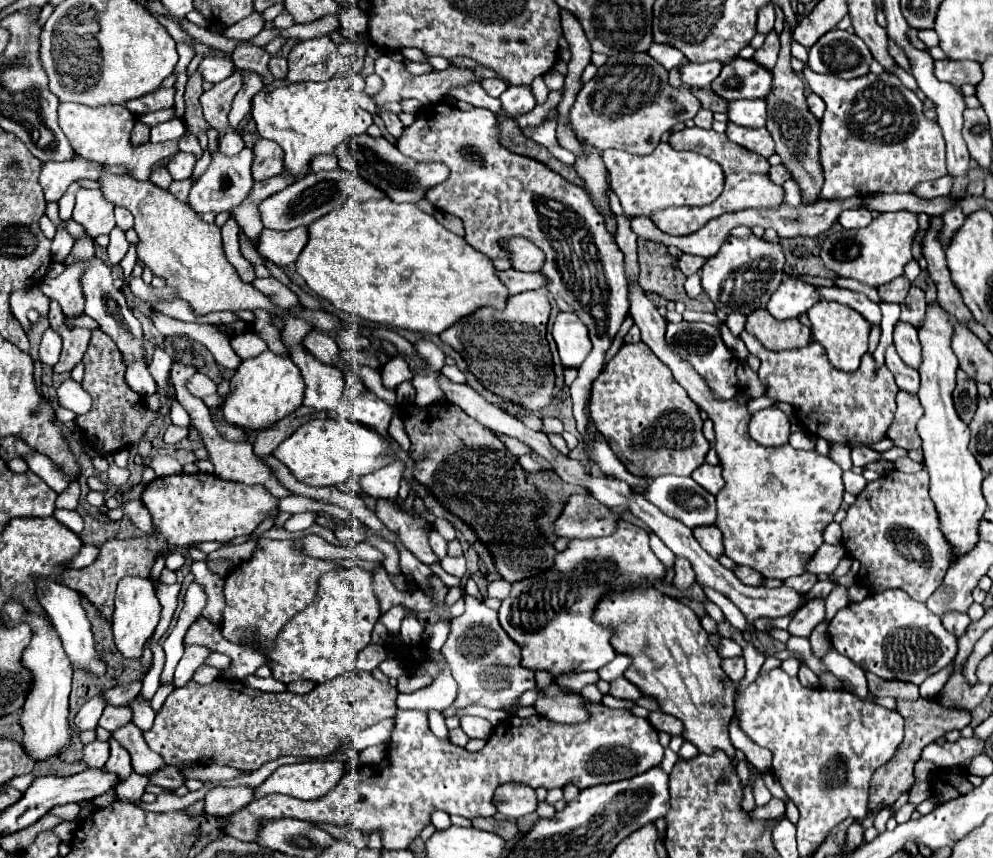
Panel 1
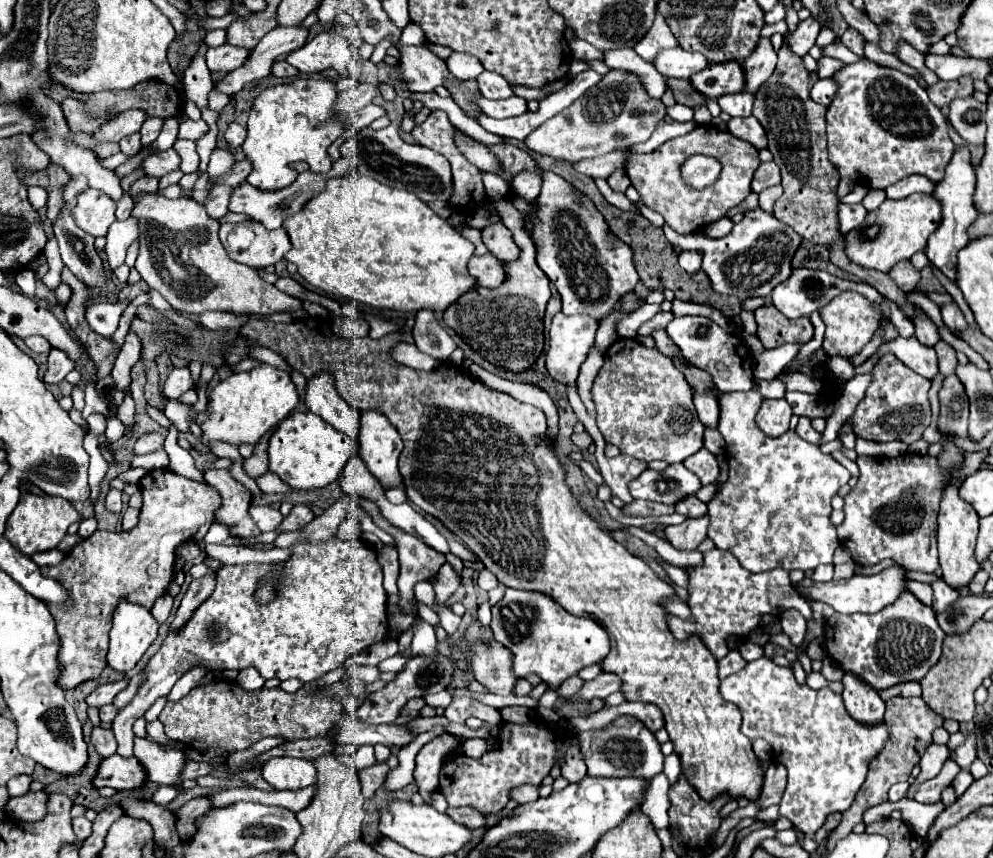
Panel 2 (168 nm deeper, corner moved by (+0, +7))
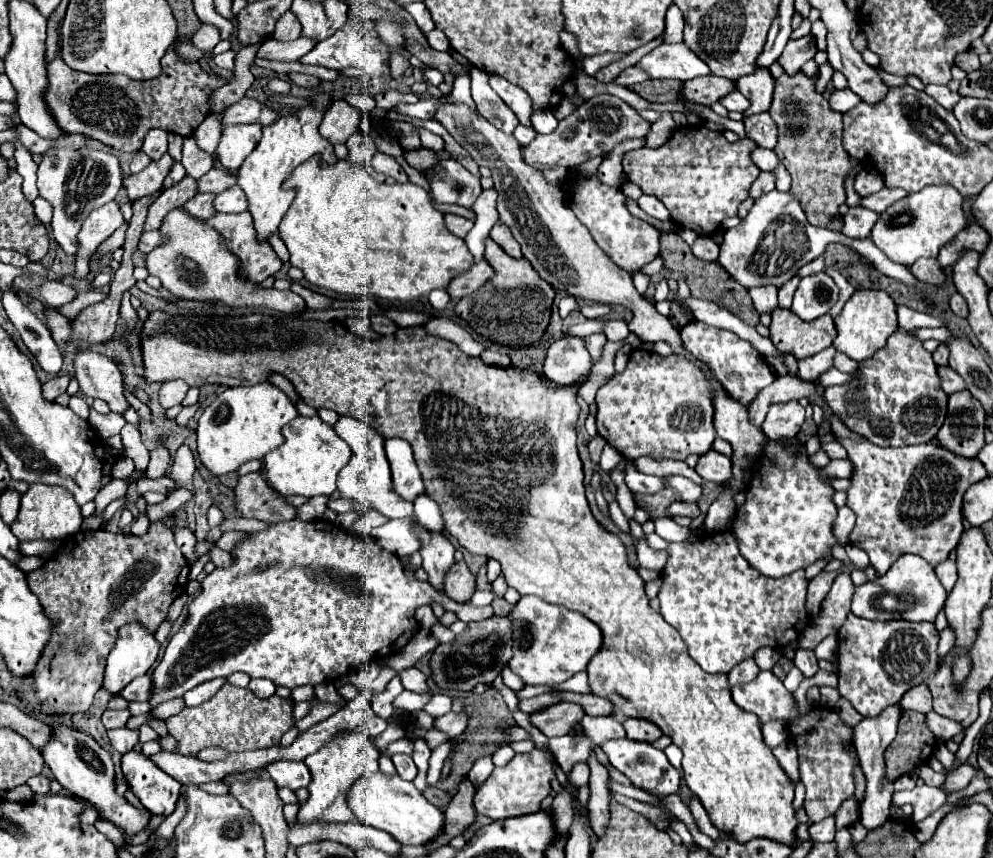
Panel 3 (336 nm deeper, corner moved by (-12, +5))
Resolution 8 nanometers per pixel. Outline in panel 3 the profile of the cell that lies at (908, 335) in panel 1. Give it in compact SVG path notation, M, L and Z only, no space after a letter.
M940 367L940 369L938 369L938 375L940 375L940 381L942 381L942 389L944 389L948 395L966 389L962 377L960 377L956 371L952 371L950 367Z

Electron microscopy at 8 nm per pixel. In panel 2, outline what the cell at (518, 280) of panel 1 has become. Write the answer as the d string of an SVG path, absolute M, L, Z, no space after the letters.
M486 253L482 257L472 257L468 263L468 271L478 279L478 285L482 287L498 287L506 279L504 263L498 261L492 253Z

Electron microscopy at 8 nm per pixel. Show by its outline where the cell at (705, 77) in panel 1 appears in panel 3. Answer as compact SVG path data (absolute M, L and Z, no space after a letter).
M662 43L642 57L638 63L652 79L678 79L688 81L694 77L710 75L708 65L692 53L684 43Z

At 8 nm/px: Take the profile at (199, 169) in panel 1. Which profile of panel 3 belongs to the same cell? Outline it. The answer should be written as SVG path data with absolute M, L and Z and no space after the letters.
M202 23L202 25L194 31L194 35L192 35L192 39L190 39L194 47L198 47L198 49L202 49L202 51L205 52L204 57L199 60L200 66L213 75L216 75L216 73L210 67L208 60L214 56L212 49L214 49L214 45L217 45L220 40L219 29L214 25L208 25L208 23Z

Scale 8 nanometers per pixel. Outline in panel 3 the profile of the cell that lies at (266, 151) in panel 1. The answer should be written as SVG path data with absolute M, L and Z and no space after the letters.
M212 167L206 175L202 175L200 179L196 179L196 191L198 193L220 193L228 187L236 185L236 177L224 169L216 169Z

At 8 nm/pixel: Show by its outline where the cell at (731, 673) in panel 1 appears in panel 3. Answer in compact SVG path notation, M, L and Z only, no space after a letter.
M746 659L746 661L742 661L738 667L734 667L734 671L730 671L728 683L730 683L730 685L750 683L758 673L760 673L760 669L758 669L756 661L754 661L754 659Z

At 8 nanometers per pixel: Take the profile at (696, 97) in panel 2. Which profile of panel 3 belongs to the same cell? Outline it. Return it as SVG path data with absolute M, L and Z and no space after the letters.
M648 79L644 83L630 85L628 89L636 91L648 103L666 103L666 101L676 101L678 99L682 83L674 81L674 79Z

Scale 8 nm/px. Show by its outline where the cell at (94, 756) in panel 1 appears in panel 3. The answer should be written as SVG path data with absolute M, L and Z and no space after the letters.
M112 729L108 731L110 743L118 753L128 753L134 749L134 745L138 743L138 729Z

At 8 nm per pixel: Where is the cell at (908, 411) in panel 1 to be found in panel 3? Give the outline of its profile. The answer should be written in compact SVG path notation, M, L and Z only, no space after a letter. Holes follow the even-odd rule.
M896 331L884 349L860 363L850 383L832 385L824 399L842 423L878 447L904 447L936 437L946 417L948 395L940 387L938 367L932 355L914 335ZM862 371L862 375L860 375Z

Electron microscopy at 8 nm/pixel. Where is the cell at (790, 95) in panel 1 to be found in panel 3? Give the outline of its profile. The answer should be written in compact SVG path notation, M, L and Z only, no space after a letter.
M802 73L794 77L782 75L776 79L776 95L768 113L780 131L774 151L792 175L790 191L800 199L808 221L816 227L840 231L842 219L834 219L834 215L846 201L844 179L850 173L850 159L842 145L842 113L832 111L828 101L816 93L812 77Z

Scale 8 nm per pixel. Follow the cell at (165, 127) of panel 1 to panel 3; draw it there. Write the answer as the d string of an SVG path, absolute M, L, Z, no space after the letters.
M152 129L146 133L144 137L144 145L142 145L142 153L146 153L150 159L160 159L166 153L166 137L168 133L162 129Z

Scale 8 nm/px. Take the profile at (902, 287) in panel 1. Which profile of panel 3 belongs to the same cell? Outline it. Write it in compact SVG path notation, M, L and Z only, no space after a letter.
M918 259L912 267L910 267L912 275L918 279L918 281L924 281L924 283L932 283L932 285L940 285L944 283L946 275L942 271L942 267L938 265L936 259Z

